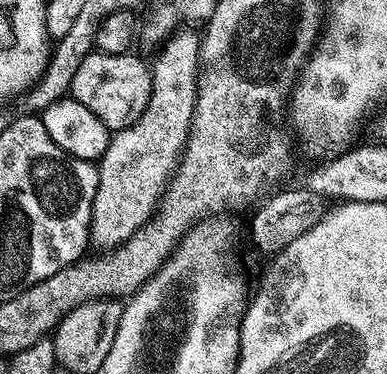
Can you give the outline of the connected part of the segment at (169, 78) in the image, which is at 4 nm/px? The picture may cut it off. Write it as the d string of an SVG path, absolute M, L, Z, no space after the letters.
M185 30L176 33L162 45L159 61L151 68L151 97L135 124L112 135L105 154L97 161L99 181L97 194L93 198L91 211L91 236L99 246L114 246L122 244L144 224L155 210L168 179L175 170L176 164L187 144L187 134L193 116L195 105L195 81L199 74L199 45L200 37L194 31Z

